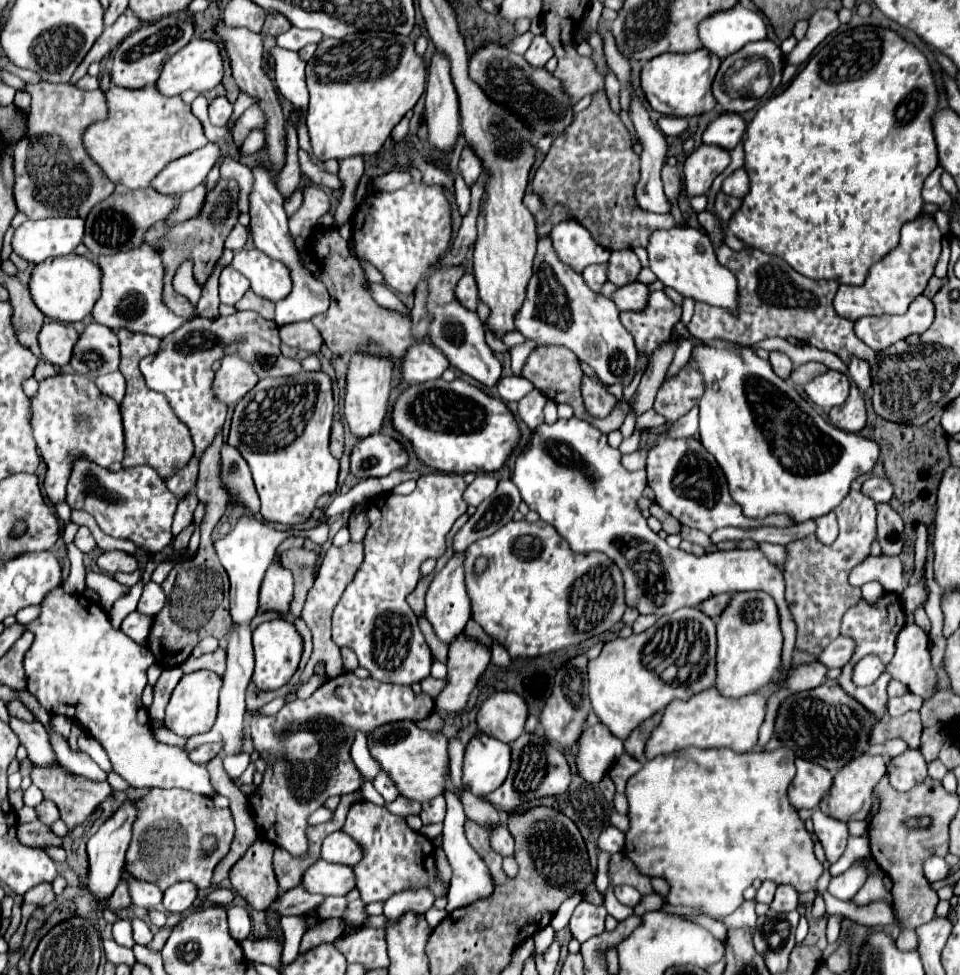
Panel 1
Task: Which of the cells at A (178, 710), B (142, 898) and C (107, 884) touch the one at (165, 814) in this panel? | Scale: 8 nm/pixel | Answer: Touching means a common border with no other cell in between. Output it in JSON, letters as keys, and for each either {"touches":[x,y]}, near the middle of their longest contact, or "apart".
{"A":"apart","B":{"touches":[148,881]},"C":{"touches":[131,834]}}

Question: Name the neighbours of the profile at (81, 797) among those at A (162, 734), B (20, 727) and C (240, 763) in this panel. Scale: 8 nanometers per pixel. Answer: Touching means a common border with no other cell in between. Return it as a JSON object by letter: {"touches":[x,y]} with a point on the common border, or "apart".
{"A":"apart","B":{"touches":[45,764]},"C":"apart"}

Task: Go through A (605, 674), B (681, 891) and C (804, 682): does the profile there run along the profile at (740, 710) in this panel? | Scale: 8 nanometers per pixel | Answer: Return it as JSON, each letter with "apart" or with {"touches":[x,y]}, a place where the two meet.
{"A":{"touches":[684,699]},"B":{"touches":[702,748]},"C":"apart"}

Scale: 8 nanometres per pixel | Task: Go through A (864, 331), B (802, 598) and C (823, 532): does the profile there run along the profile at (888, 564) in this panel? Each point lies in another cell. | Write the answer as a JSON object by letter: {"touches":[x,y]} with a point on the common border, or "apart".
{"A":"apart","B":{"touches":[852,569]},"C":"apart"}

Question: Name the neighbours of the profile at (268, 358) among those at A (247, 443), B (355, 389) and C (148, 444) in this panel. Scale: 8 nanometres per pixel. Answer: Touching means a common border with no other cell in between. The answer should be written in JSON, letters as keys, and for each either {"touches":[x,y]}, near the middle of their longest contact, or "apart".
{"A":{"touches":[280,376]},"B":"apart","C":{"touches":[166,398]}}

